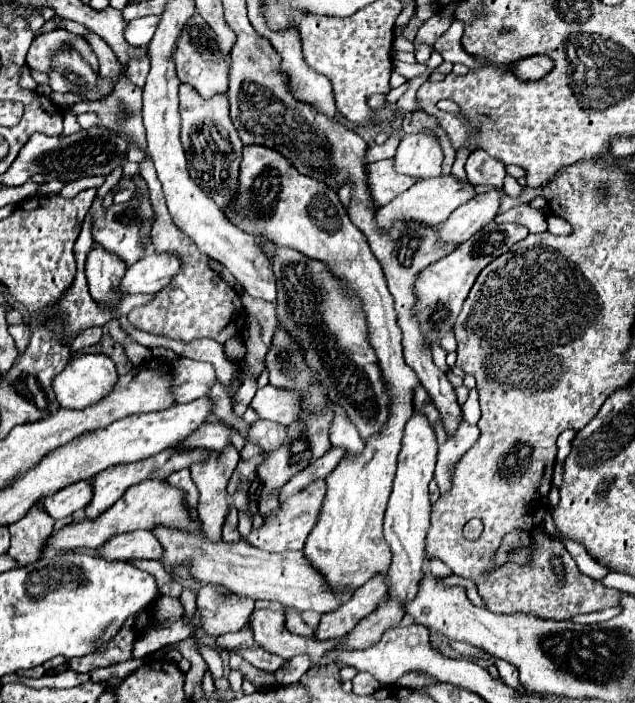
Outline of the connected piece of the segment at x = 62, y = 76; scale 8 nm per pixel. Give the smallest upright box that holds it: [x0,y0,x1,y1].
[50,51,114,101]

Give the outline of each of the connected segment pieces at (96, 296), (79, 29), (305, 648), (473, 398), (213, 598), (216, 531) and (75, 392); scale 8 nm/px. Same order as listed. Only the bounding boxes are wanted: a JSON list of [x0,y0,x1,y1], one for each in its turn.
[[86,243,126,311],[57,20,91,36],[248,609,338,663],[462,389,480,425],[196,583,254,637],[190,445,240,543],[52,355,118,409]]

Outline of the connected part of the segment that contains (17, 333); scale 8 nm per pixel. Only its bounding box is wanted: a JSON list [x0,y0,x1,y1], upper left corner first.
[8,323,32,361]

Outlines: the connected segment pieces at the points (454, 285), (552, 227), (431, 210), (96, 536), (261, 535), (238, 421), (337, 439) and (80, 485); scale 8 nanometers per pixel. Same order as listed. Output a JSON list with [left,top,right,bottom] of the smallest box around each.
[[414,223,528,345],[548,215,572,235],[376,173,476,229],[44,481,198,551],[248,479,326,553],[207,380,249,439],[330,419,364,455],[44,481,92,517]]

